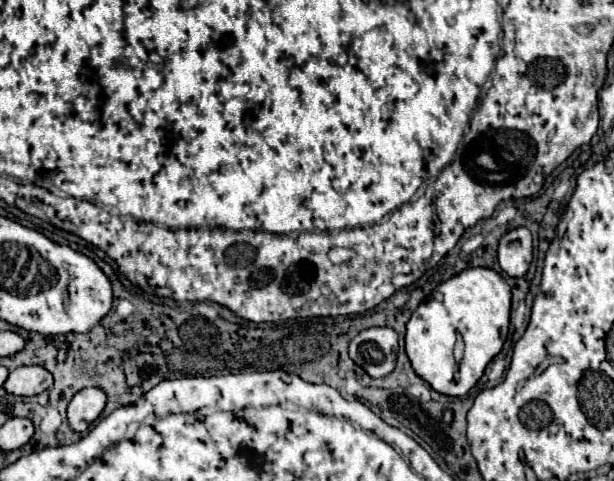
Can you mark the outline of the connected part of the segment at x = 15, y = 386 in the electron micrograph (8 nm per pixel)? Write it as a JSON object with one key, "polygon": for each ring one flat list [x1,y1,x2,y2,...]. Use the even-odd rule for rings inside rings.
{"polygon":[[25,365,11,371,7,383,3,385,7,393,13,395,39,395,53,385,53,375,39,365]]}

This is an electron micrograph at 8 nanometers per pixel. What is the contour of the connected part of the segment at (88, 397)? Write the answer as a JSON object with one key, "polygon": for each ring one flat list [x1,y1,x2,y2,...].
{"polygon":[[85,387,85,389,77,391,67,407,67,419,69,419,71,427,79,433,87,431,89,425,105,409,105,403,107,403,107,395,99,387]]}

